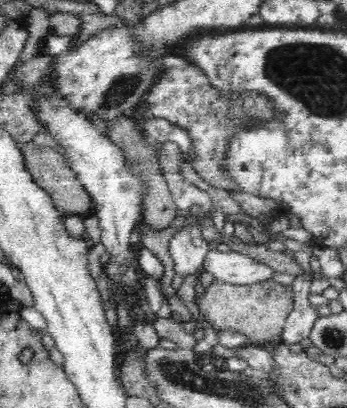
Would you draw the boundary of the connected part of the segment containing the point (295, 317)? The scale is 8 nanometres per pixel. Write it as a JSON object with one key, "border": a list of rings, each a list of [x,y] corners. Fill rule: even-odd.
{"border":[[[295,251],[293,257],[299,264],[300,271],[291,283],[293,292],[293,309],[286,319],[282,333],[284,344],[300,343],[302,339],[310,337],[310,333],[319,315],[310,304],[309,289],[313,282],[312,267],[309,263],[311,254],[307,251]],[[303,273],[303,275],[301,275]]]}

